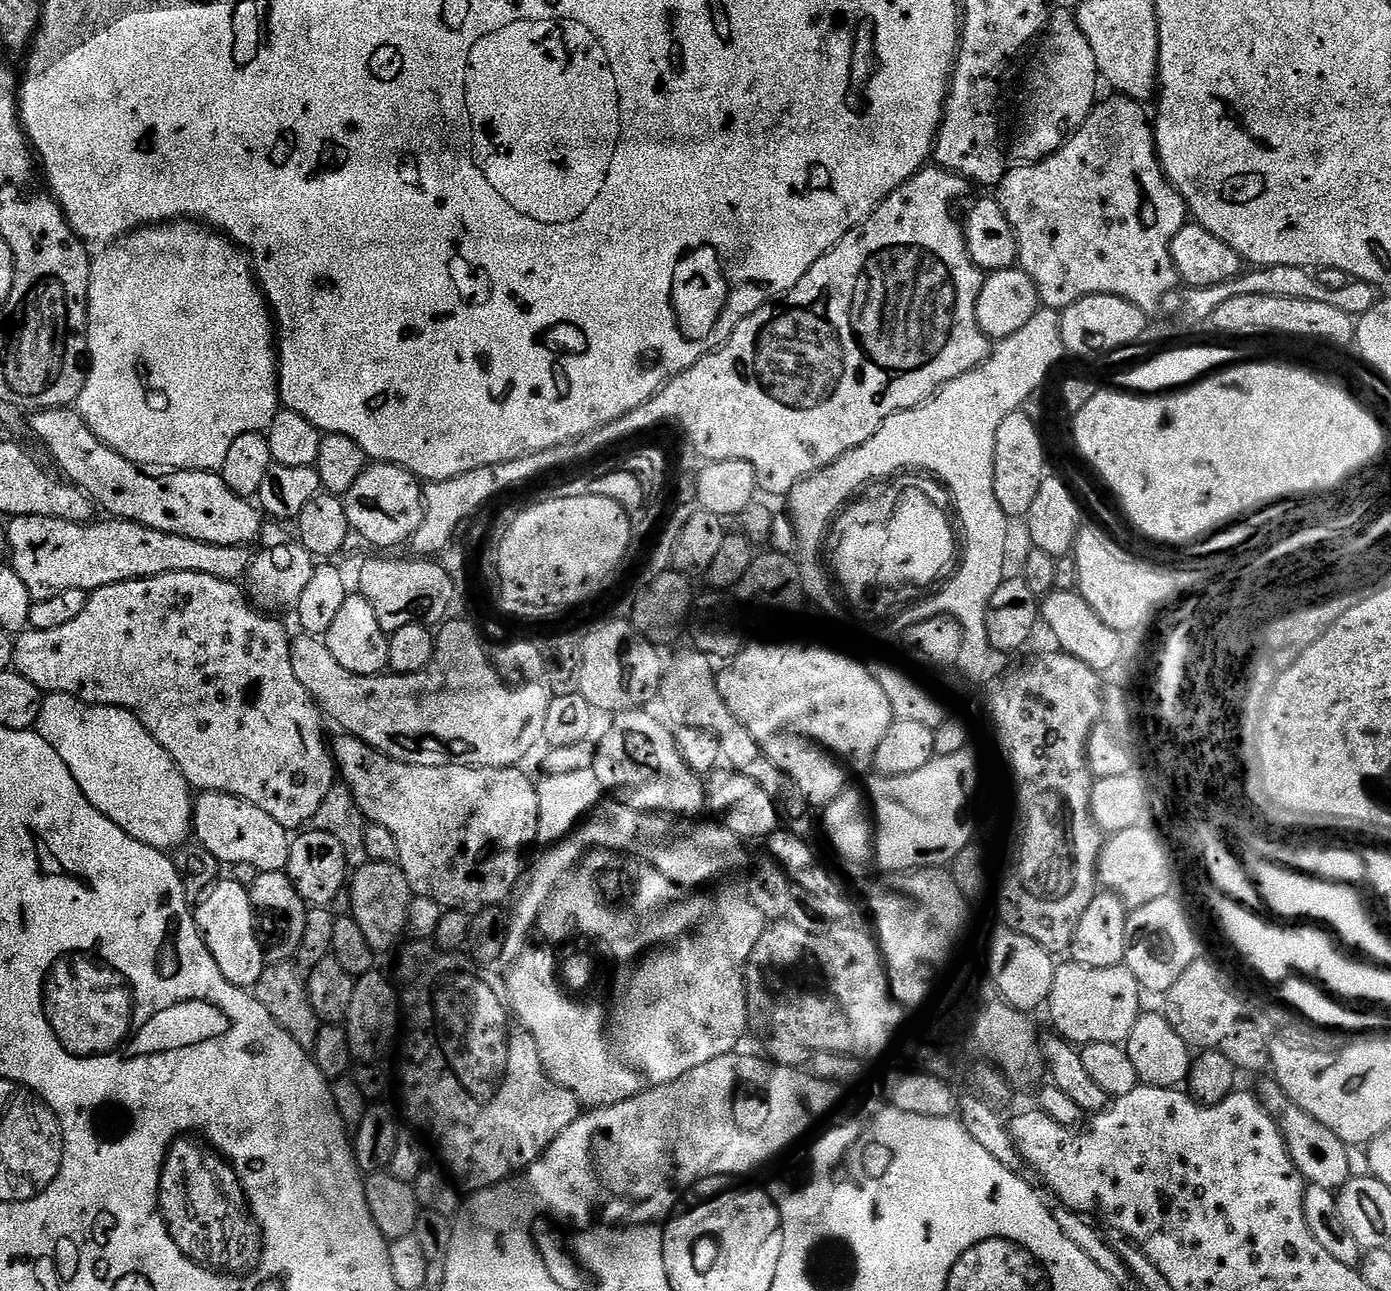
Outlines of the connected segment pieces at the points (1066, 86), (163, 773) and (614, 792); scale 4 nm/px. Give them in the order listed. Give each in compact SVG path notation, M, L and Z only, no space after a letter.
M1060 10L1051 15L1048 27L1039 41L1038 52L1028 68L1024 86L1024 102L1020 114L1020 126L1014 144L1014 154L1017 161L1029 164L1044 160L1059 151L1061 145L1084 124L1098 102L1099 72L1094 59L1094 50L1090 42L1082 34L1076 24L1075 15L1069 11Z
M54 692L43 697L40 713L34 725L41 738L50 742L58 750L58 758L66 762L66 770L74 774L74 782L82 794L106 818L110 818L130 838L151 848L172 850L192 832L192 796L190 785L178 770L178 766L158 746L158 742L138 722L138 718L124 708L109 708L106 704L85 704L62 692Z
M637 710L613 715L612 725L596 744L596 761L590 770L615 803L625 804L635 812L667 814L672 818L699 817L696 815L706 808L701 777L686 766L669 725L663 719L655 720L650 713Z

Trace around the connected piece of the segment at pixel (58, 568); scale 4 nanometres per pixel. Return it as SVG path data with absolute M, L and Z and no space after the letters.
M14 516L7 521L8 556L10 566L22 578L26 590L30 590L33 600L54 598L62 590L82 590L93 593L97 588L105 588L127 580L144 580L167 572L197 572L210 574L233 582L245 575L246 560L240 557L239 547L220 548L216 544L203 544L185 536L175 536L135 524L129 520L104 518L101 524L85 522L72 524L69 520L55 520L45 516Z

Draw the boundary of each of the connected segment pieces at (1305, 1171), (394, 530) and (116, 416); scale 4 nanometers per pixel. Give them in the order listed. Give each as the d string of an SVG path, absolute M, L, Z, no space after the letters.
M1269 1078L1258 1089L1258 1092L1268 1111L1276 1117L1277 1124L1284 1131L1284 1138L1288 1142L1292 1160L1308 1184L1339 1190L1353 1179L1352 1160L1348 1157L1349 1145L1343 1144L1338 1138L1338 1134L1334 1134L1334 1130L1322 1126L1322 1122L1318 1122L1313 1116L1306 1114L1306 1110L1297 1106L1275 1079Z
M372 462L348 490L342 494L348 527L361 536L365 545L373 544L376 550L392 550L395 544L409 539L420 525L422 515L422 484L397 464Z
M181 218L171 222L161 222L158 224L149 224L143 228L137 228L135 232L128 233L127 236L120 237L119 240L109 243L108 248L100 257L92 260L92 269L90 270L90 282L88 283L88 327L86 329L86 356L92 359L92 369L87 369L84 377L84 389L78 401L78 411L81 418L90 426L90 430L106 446L110 446L118 454L122 454L130 462L147 466L152 470L187 470L190 472L210 472L220 470L224 467L224 459L234 442L242 434L251 432L263 433L270 426L274 414L279 412L282 405L280 402L280 389L276 378L276 369L278 367L278 352L274 347L274 321L270 315L270 309L263 292L260 291L259 283L254 275L254 269L246 259L245 253L237 245L233 244L227 236L205 226L200 222L193 222L188 218Z

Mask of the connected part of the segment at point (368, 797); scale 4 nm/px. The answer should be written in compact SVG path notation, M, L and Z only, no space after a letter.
M340 734L330 744L330 756L334 768L336 764L344 779L341 780L343 787L352 793L352 799L356 801L359 815L365 821L382 826L394 836L398 867L415 895L430 898L445 910L475 914L484 908L503 905L503 900L507 901L517 891L522 876L520 855L524 852L524 844L531 845L535 841L538 830L537 781L531 780L523 772L523 767L467 768L454 763L438 766L404 764L347 734Z

